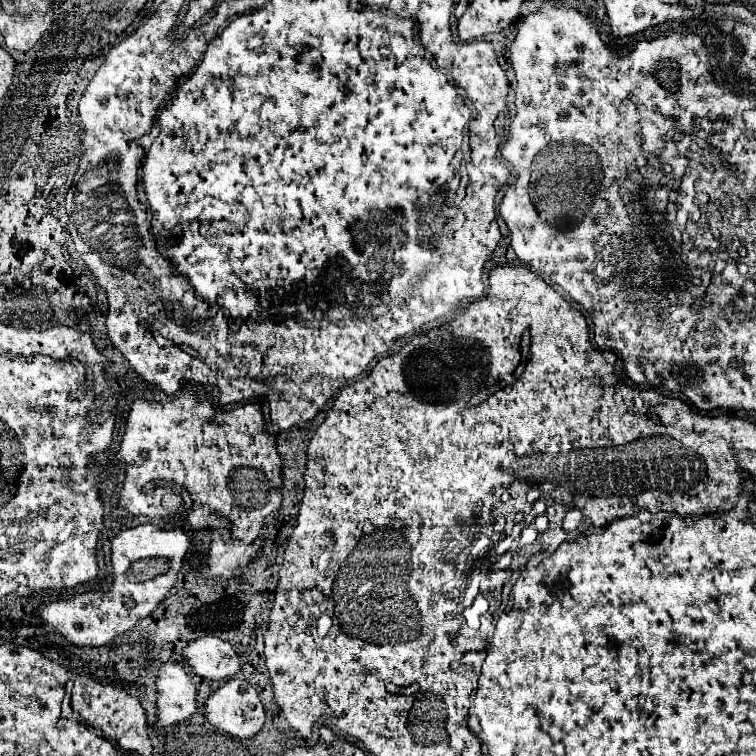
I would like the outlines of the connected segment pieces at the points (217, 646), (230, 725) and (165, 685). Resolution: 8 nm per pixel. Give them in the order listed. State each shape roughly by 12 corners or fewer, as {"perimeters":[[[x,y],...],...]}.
{"perimeters":[[[213,636],[181,654],[197,676],[227,680],[241,668],[233,646]],[[241,678],[219,686],[205,718],[237,738],[265,722],[257,690]],[[183,664],[157,672],[157,722],[165,728],[197,710],[197,688]]]}

